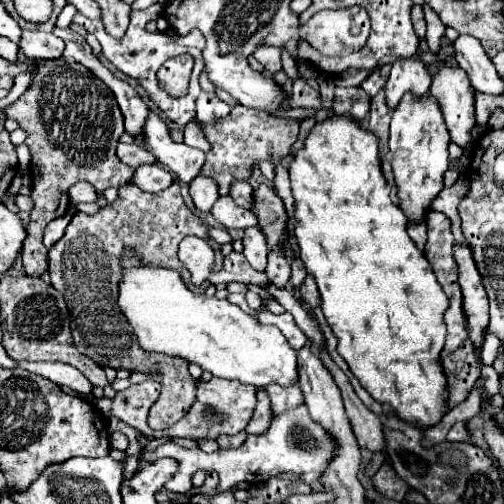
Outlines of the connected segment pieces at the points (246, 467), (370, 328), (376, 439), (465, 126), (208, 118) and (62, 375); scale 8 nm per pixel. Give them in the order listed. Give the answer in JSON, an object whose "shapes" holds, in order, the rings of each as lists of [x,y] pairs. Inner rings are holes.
{"shapes":[[[[297,407],[297,409],[289,409],[275,415],[267,433],[259,437],[247,435],[247,441],[239,449],[221,449],[215,455],[213,453],[209,455],[201,449],[189,451],[175,443],[163,443],[153,453],[143,453],[143,459],[155,461],[159,457],[173,457],[179,461],[179,469],[175,471],[173,479],[165,485],[165,489],[169,491],[177,491],[177,493],[189,491],[193,473],[199,469],[205,469],[205,471],[219,473],[219,493],[221,493],[221,491],[229,491],[235,483],[245,481],[249,485],[257,485],[287,471],[299,475],[303,483],[313,483],[323,473],[327,461],[333,455],[333,449],[335,445],[331,443],[329,435],[317,423],[313,423],[313,419],[307,413],[307,407]],[[257,479],[265,479],[265,481],[257,481]]],[[[331,115],[315,123],[303,141],[303,149],[293,155],[289,175],[295,199],[299,259],[317,281],[323,315],[339,339],[337,351],[347,361],[351,373],[375,401],[389,405],[401,419],[431,427],[445,415],[447,385],[439,353],[445,343],[443,311],[449,307],[449,299],[439,287],[427,257],[407,235],[405,213],[389,199],[377,141],[379,137],[359,127],[359,123]]],[[[323,351],[321,353],[323,357],[323,363],[329,367],[335,383],[339,385],[341,389],[341,395],[343,395],[343,401],[345,401],[345,409],[347,409],[347,417],[351,421],[351,427],[353,427],[353,433],[359,441],[361,447],[367,447],[369,451],[381,451],[385,447],[385,439],[383,439],[383,419],[375,413],[371,413],[363,403],[361,399],[355,395],[349,379],[345,377],[345,373],[331,361],[329,353]]],[[[441,65],[439,73],[433,75],[431,95],[437,97],[451,141],[459,147],[471,145],[471,129],[475,127],[473,87],[463,69],[449,69]]],[[[201,93],[199,99],[197,99],[197,119],[201,125],[211,125],[211,123],[217,123],[219,119],[227,117],[229,113],[229,105],[223,103],[217,95],[207,95],[207,93]]],[[[20,361],[17,362],[17,366],[18,368],[31,371],[31,373],[37,373],[41,377],[47,377],[47,379],[51,379],[57,385],[71,387],[79,395],[91,395],[91,387],[93,385],[89,383],[89,379],[81,371],[77,371],[75,367],[71,367],[67,363]]]]}

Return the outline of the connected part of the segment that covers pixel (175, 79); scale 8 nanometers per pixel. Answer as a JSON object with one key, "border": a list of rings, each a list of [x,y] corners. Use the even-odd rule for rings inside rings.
{"border":[[[179,55],[169,59],[157,73],[157,77],[161,79],[159,81],[161,87],[167,89],[171,95],[185,95],[191,69],[193,69],[193,59],[189,55]]]}

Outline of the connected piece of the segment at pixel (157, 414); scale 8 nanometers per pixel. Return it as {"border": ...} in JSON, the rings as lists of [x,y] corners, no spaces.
{"border":[[[177,181],[159,193],[141,191],[139,187],[129,183],[119,187],[117,201],[103,207],[99,213],[77,213],[71,219],[65,235],[49,249],[51,283],[57,291],[63,293],[67,301],[73,341],[81,349],[81,353],[95,359],[95,363],[109,365],[113,369],[121,367],[127,371],[161,373],[161,395],[149,411],[149,425],[153,429],[167,429],[189,411],[191,403],[195,401],[195,379],[189,375],[185,359],[147,353],[139,347],[131,325],[117,305],[121,279],[119,263],[125,253],[133,251],[145,265],[175,269],[181,273],[181,277],[189,277],[189,271],[179,265],[177,259],[177,245],[187,235],[205,239],[215,251],[215,263],[211,271],[215,273],[217,269],[221,269],[221,249],[209,239],[207,225],[201,223],[201,219],[183,203]]]}

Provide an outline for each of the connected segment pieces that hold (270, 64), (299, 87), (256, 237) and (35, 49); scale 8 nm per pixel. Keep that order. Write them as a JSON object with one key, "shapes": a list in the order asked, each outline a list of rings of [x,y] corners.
{"shapes":[[[[261,47],[253,53],[253,57],[273,75],[281,69],[281,51],[277,47]]],[[[303,79],[293,81],[293,91],[289,97],[289,107],[307,107],[307,109],[321,109],[319,93],[309,87]]],[[[257,227],[245,229],[243,231],[243,245],[245,245],[243,255],[247,257],[247,261],[251,263],[251,267],[263,271],[265,265],[267,265],[267,255],[269,255],[263,233]]],[[[21,31],[19,51],[29,59],[57,59],[61,57],[65,43],[53,33],[43,31]]]]}

